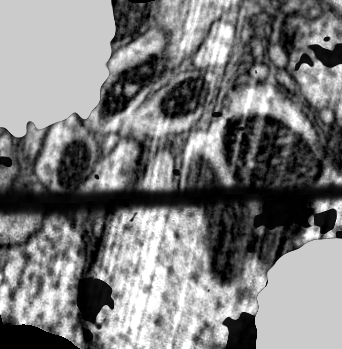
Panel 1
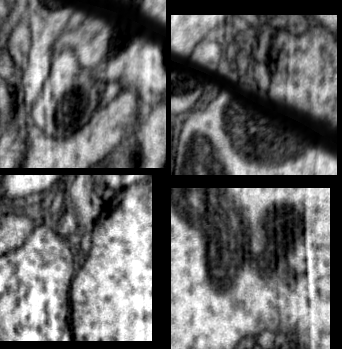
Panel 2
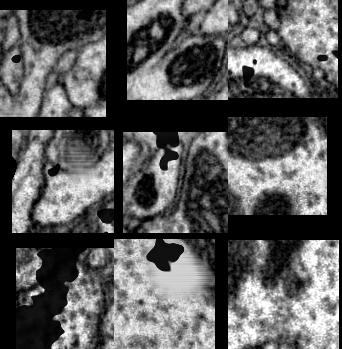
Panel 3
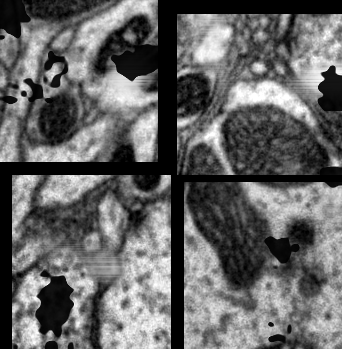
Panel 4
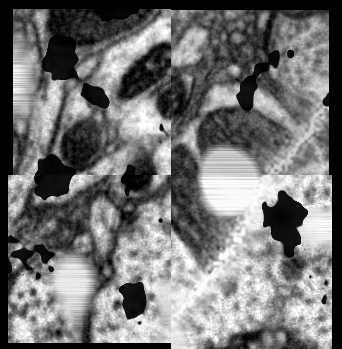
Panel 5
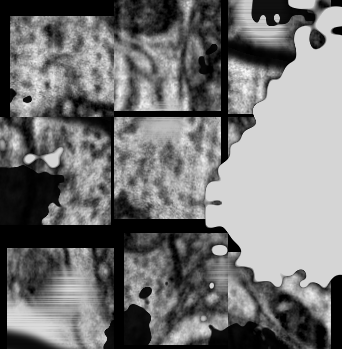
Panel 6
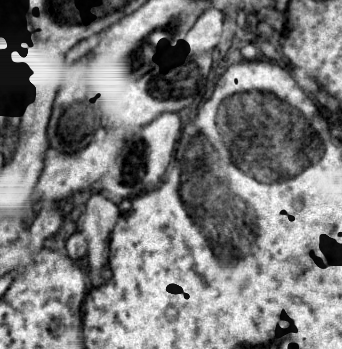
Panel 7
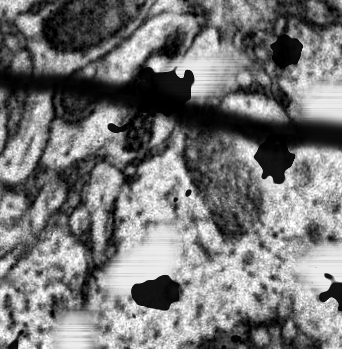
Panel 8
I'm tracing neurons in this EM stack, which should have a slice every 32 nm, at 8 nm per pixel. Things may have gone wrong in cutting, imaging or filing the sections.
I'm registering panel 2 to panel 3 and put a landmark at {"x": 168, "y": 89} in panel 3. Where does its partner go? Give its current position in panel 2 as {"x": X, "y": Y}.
{"x": 159, "y": 71}

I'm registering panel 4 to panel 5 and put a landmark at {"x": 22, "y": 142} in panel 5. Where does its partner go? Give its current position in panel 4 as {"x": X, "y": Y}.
{"x": 0, "y": 114}

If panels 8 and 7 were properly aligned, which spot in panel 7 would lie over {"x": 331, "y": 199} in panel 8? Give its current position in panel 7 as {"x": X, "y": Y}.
{"x": 328, "y": 221}

